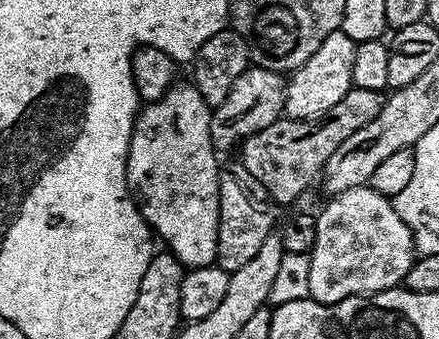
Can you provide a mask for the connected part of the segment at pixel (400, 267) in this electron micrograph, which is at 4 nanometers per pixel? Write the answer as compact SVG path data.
M370 184L349 188L334 195L330 201L323 211L318 211L315 219L317 240L310 252L310 297L328 306L358 294L376 294L382 290L396 289L406 279L409 268L415 263L417 251L405 220L397 216L394 201L388 195L379 194Z

